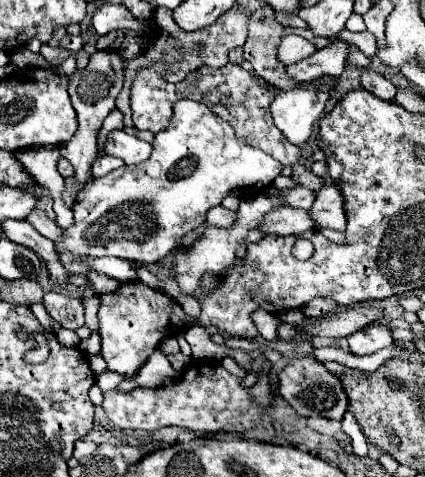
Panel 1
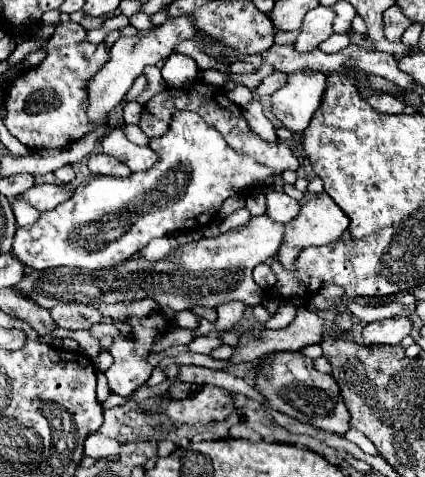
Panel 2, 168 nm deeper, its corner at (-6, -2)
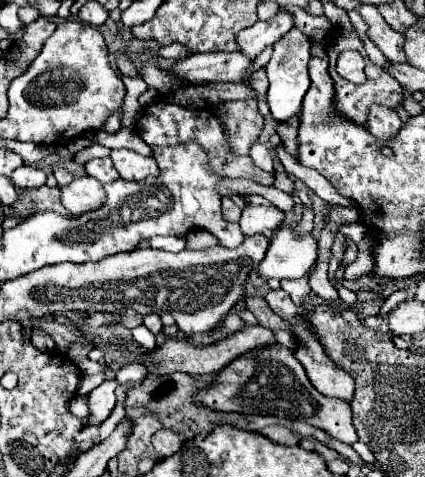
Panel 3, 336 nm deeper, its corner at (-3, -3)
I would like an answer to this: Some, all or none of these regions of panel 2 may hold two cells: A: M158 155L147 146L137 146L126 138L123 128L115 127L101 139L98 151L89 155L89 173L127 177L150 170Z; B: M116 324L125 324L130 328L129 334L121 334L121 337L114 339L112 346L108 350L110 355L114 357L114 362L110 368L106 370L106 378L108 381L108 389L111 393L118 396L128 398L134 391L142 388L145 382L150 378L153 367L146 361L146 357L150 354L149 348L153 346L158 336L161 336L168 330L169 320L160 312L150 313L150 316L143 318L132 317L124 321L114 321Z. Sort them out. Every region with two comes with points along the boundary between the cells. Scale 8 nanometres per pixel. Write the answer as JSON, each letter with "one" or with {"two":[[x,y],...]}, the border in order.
{"A":{"two":[[99,149],[107,155],[119,159],[133,172]]},"B":"one"}

